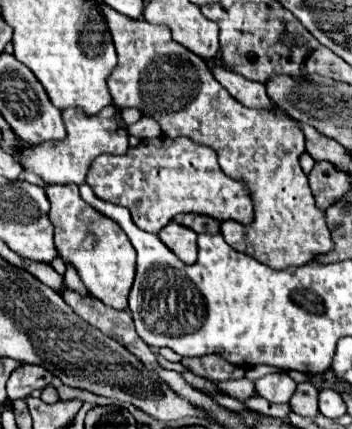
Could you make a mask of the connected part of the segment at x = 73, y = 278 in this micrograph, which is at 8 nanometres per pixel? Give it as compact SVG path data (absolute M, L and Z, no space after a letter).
M66 262L66 274L64 274L64 282L66 282L66 286L70 286L72 290L78 290L80 294L88 294L88 290L84 288L84 284L82 284L82 280L80 280L78 272L74 270L74 266L72 266L70 262Z

